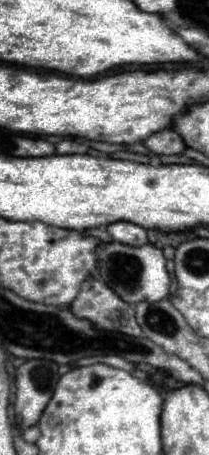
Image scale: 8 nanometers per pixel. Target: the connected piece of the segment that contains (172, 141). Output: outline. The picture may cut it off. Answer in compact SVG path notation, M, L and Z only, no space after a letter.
M164 129L160 133L154 133L150 139L144 141L144 145L156 153L156 155L178 155L184 153L186 143L174 129Z

